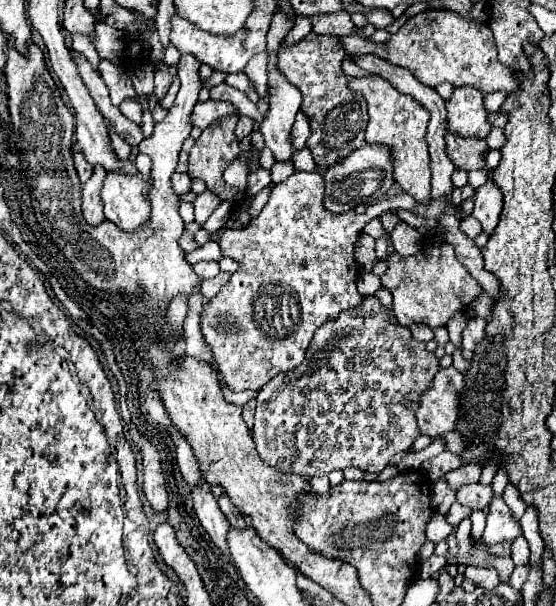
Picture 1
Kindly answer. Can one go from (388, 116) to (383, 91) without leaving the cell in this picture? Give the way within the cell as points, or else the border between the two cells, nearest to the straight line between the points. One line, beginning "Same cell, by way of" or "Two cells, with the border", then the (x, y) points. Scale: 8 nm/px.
Same cell, by way of (386, 104)

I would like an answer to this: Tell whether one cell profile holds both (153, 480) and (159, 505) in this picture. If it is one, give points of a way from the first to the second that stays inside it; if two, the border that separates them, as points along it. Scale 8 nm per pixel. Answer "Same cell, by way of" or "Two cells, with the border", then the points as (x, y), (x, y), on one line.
Same cell, by way of (150, 493)

